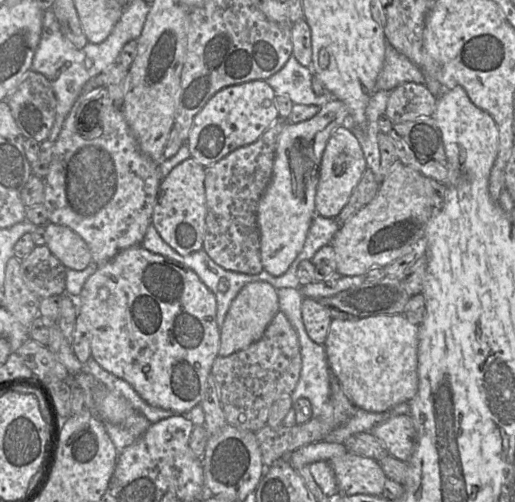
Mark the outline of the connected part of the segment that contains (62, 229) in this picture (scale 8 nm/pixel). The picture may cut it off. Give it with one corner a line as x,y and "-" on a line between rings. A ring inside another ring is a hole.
48,222
46,245
67,269
83,270
92,262
87,243
67,226

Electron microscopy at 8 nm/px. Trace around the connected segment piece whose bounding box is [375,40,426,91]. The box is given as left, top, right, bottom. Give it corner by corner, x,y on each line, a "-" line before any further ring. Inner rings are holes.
386,40
385,61
377,78
375,91
392,91
400,84
406,82
425,84
426,80
421,68
396,50

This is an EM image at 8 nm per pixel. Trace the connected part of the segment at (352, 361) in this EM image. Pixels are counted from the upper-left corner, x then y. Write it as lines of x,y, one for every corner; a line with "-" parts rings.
402,314
387,315
387,316
374,316
358,321
349,321
349,320
340,320
332,319
329,331
324,343
324,347
327,354
328,363
330,366
331,374
333,374
342,387
343,392
348,397
348,399
355,405
357,408
374,413
385,412
393,406
409,402
412,400
418,391
418,334
419,334
419,325
412,324
409,322

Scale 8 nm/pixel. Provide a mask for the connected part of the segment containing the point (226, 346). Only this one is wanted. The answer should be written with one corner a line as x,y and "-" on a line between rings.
264,281
246,284
232,301
220,328
218,356
227,357
257,342
278,311
277,290
272,285

